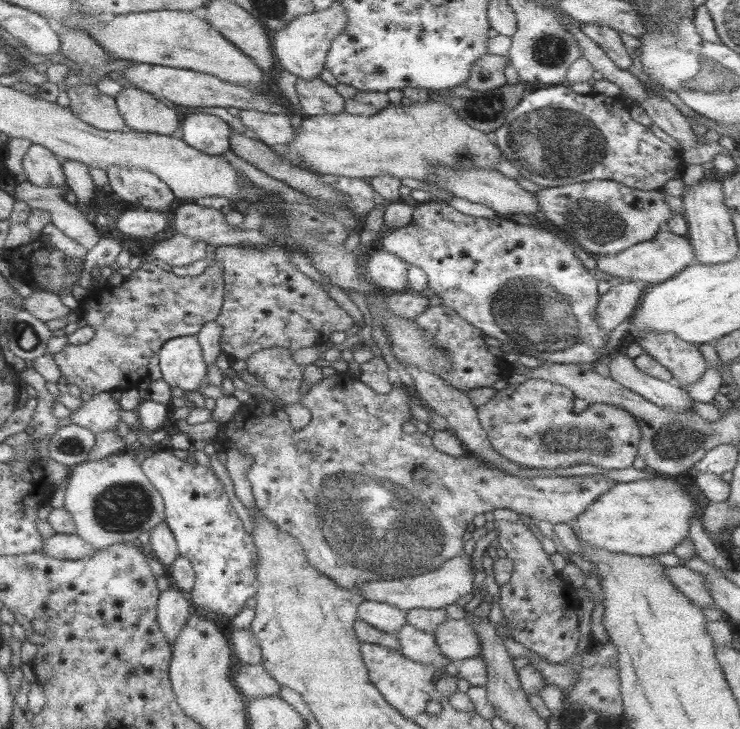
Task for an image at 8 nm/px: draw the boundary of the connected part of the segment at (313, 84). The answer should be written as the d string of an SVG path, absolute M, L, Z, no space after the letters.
M319 76L312 80L298 78L295 85L298 102L308 116L344 113L344 100L335 87Z

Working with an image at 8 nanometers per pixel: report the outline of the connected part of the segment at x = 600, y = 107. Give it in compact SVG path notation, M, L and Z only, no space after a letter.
M551 85L536 88L536 90L528 90L528 94L522 97L522 100L506 115L506 120L502 126L498 127L491 135L496 148L506 157L510 162L517 167L521 175L540 186L545 187L559 187L567 184L576 184L577 182L586 182L589 180L615 180L616 182L625 184L630 188L639 188L646 190L659 190L664 186L667 180L673 178L681 178L684 174L686 165L680 156L680 153L671 148L664 140L660 140L658 136L654 135L649 127L638 123L630 117L630 107L619 96L608 97L599 93L592 93L582 95L574 92L571 86Z

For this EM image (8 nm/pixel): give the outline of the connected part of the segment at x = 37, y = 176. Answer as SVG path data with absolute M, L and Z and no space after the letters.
M32 144L22 159L24 174L35 185L62 185L65 181L58 157L40 144Z

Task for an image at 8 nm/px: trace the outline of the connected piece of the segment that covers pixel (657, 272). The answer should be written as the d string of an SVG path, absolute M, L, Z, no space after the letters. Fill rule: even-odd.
M659 229L654 242L635 244L626 248L621 253L614 255L595 256L597 268L606 274L623 278L631 278L634 281L644 281L648 284L661 283L682 272L684 268L696 264L696 255L693 246L686 236L676 236L665 229ZM610 270L610 272L608 272Z

